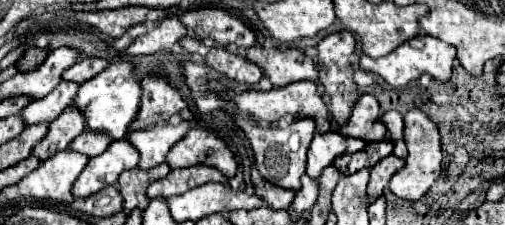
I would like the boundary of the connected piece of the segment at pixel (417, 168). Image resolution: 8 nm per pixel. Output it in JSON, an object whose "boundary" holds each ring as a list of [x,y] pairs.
{"boundary":[[[410,110],[404,116],[404,138],[406,138],[406,146],[408,146],[408,158],[402,170],[398,170],[392,180],[390,180],[390,190],[404,200],[416,202],[420,200],[430,186],[438,180],[440,176],[440,166],[442,166],[442,148],[440,148],[440,132],[438,126],[422,112],[422,110]]]}

